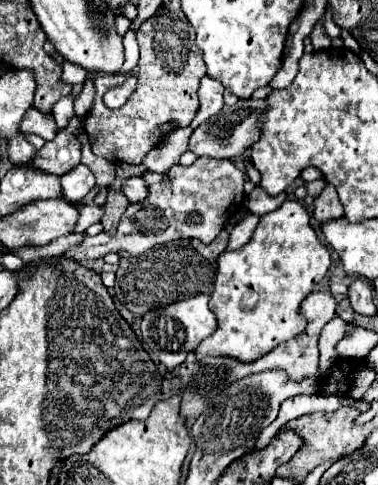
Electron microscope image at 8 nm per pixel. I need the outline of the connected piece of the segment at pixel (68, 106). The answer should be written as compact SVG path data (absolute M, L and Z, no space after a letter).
M65 96L63 100L59 100L59 104L55 104L55 108L53 108L53 114L55 114L55 122L57 122L57 132L61 132L65 126L67 126L67 122L75 116L75 110L73 110L73 102L75 102L75 98L77 96Z

